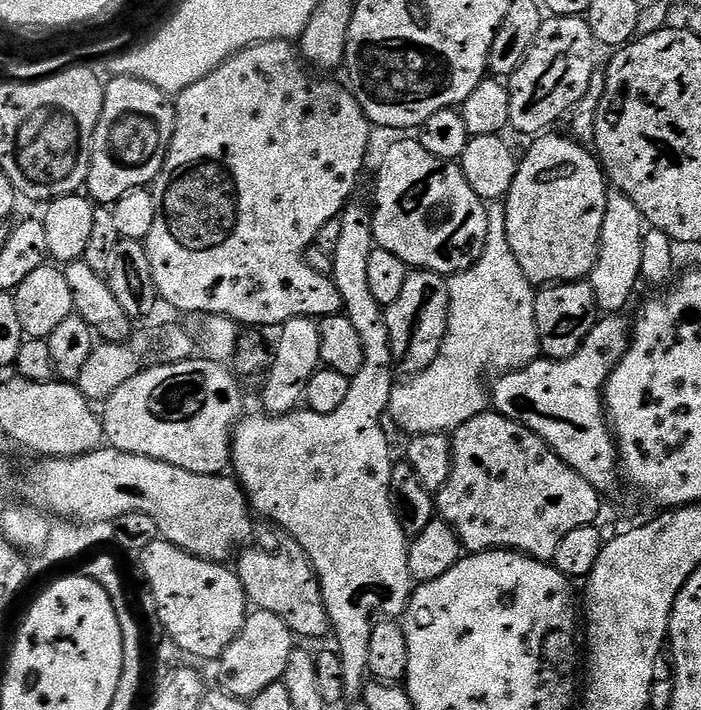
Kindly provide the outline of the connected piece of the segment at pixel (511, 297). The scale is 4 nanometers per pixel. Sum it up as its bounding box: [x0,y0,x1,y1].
[387,201,541,437]

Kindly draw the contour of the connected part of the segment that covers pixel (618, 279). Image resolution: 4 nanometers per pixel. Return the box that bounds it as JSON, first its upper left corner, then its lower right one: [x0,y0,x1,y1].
[590,190,646,314]

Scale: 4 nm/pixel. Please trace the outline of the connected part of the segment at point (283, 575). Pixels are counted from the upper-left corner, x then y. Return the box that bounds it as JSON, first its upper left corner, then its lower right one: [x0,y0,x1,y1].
[234,542,330,640]

